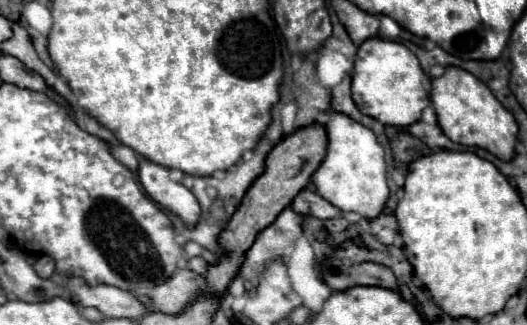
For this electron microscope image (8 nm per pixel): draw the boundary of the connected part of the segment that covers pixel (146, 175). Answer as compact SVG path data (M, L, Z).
M152 161L140 163L140 183L146 193L170 213L180 217L188 229L194 229L202 217L198 199L182 185L168 179L168 169Z

